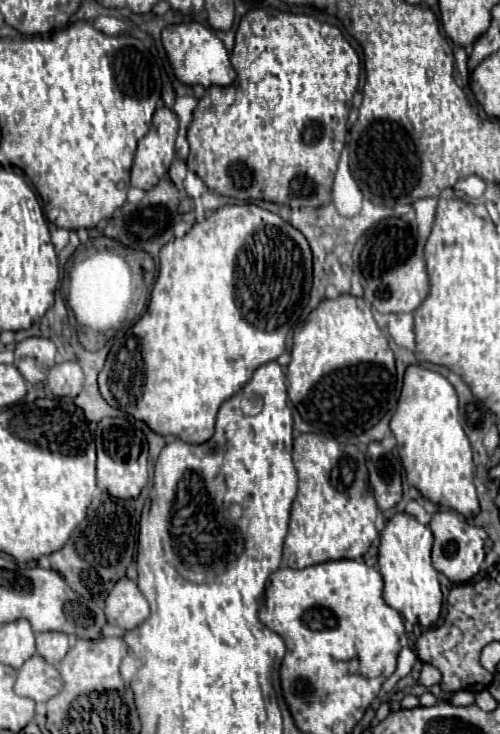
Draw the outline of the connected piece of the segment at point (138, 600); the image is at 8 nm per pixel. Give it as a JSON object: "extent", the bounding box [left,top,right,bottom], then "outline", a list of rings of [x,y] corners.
{"extent":[105,578,149,630],"outline":[[[121,578],[105,600],[105,616],[109,624],[131,630],[149,618],[149,604],[133,580]]]}

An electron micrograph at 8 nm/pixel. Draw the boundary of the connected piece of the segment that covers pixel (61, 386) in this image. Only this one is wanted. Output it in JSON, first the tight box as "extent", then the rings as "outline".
{"extent":[47,362,83,398],"outline":[[[77,362],[55,364],[47,374],[47,386],[53,396],[75,398],[83,388],[83,370]]]}

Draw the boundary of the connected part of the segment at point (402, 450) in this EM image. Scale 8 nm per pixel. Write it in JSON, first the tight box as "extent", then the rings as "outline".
{"extent":[389,366,479,518],"outline":[[[409,366],[397,410],[389,426],[397,438],[397,450],[407,474],[407,482],[437,506],[447,506],[465,518],[477,516],[479,500],[473,486],[471,444],[461,428],[457,394],[449,380],[433,370]]]}

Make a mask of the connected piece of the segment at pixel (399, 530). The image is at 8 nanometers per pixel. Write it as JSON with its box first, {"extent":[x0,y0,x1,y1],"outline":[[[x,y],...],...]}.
{"extent":[379,514,443,626],"outline":[[[395,514],[381,532],[379,572],[383,576],[383,600],[395,608],[407,622],[433,626],[441,616],[443,594],[439,588],[439,572],[431,564],[431,530],[409,514]]]}

